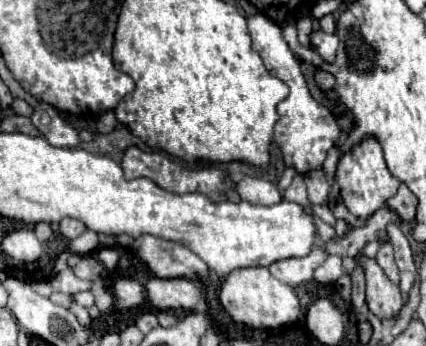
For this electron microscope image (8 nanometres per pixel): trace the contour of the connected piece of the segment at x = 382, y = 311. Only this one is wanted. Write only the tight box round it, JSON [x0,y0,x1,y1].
[362,258,404,320]

